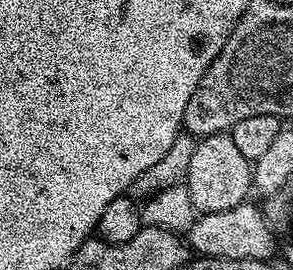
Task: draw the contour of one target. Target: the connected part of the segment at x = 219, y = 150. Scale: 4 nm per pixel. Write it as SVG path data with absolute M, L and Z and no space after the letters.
M230 133L211 134L208 138L198 139L185 179L196 211L199 214L216 214L248 201L250 194L247 193L252 193L253 190L252 165L233 145Z

